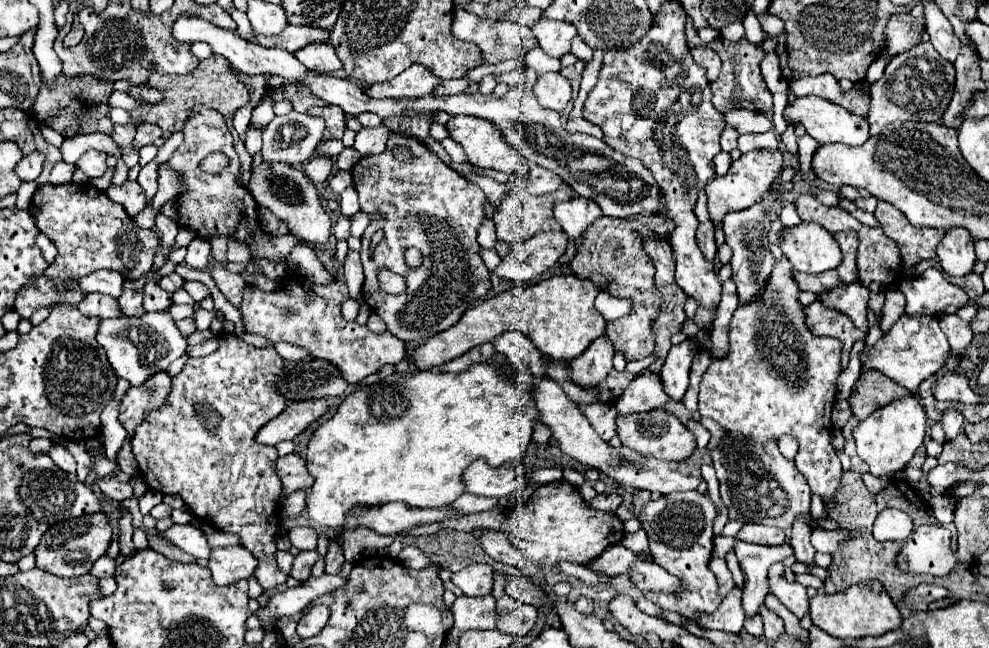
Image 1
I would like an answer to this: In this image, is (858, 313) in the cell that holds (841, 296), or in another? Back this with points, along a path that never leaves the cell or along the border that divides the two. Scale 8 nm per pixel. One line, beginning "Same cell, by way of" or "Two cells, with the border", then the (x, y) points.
Same cell, by way of (855, 300)

